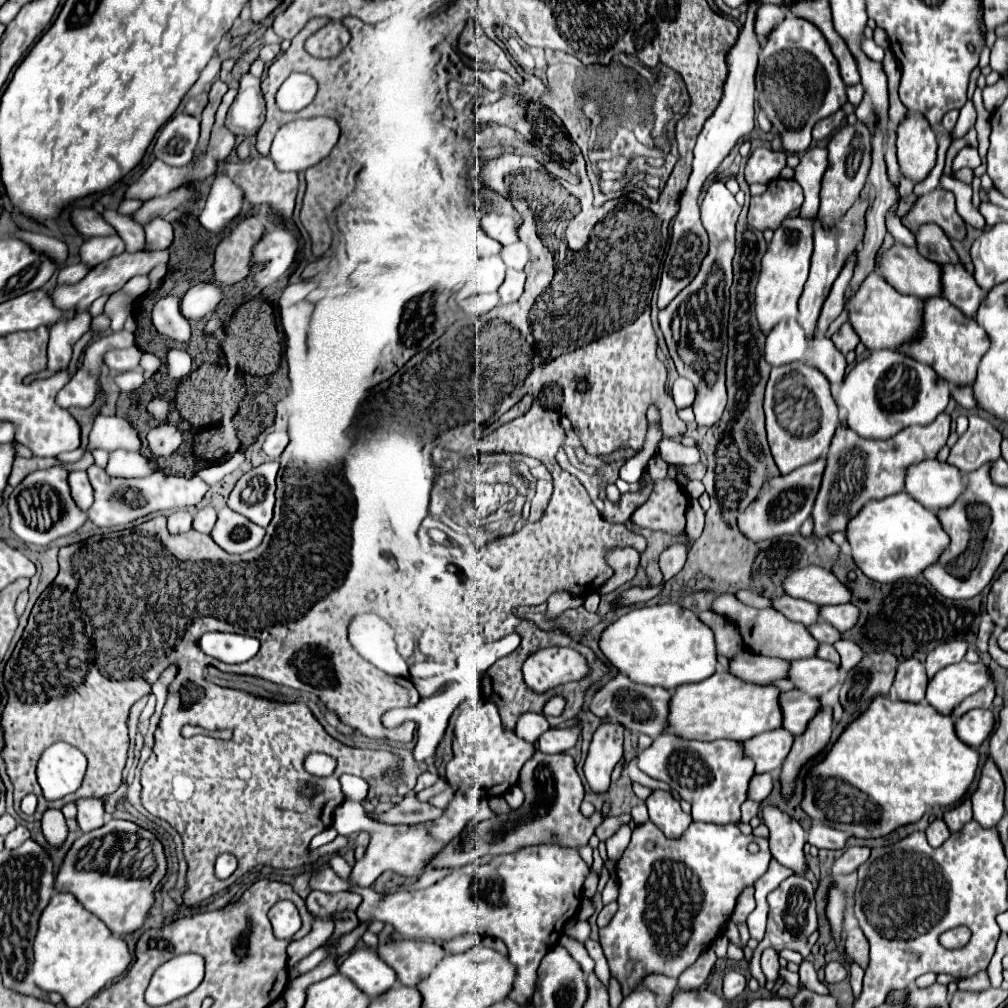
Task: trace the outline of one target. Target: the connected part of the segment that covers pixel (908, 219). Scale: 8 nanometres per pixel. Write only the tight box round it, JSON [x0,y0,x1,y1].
[902,188,966,240]

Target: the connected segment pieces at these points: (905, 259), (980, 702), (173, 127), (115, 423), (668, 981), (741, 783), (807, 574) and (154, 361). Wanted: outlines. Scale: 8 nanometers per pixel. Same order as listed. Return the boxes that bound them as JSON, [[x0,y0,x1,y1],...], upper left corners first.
[[880,244,942,300],[952,686,994,718],[154,114,200,166],[87,416,142,453],[642,976,678,996],[638,732,754,824],[784,566,852,606],[140,354,162,378]]

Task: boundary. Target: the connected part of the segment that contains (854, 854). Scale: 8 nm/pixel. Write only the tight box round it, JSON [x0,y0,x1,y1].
[832,846,870,876]

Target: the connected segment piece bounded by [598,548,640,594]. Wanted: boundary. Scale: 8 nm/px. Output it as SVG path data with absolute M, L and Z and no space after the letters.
M614 548L606 554L606 560L614 568L614 576L598 590L598 594L608 594L624 582L630 582L632 576L636 575L640 554L634 548Z

